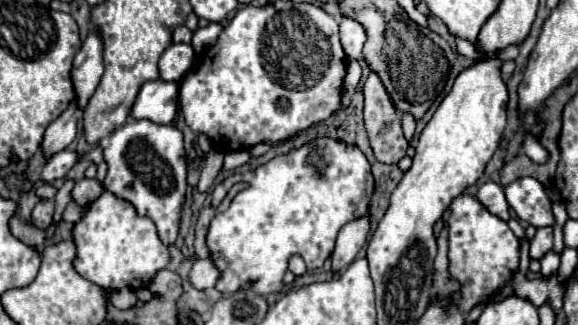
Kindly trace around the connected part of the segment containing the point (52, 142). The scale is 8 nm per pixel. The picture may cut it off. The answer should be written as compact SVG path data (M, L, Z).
M77 99L69 103L69 107L47 127L45 139L43 139L43 151L47 157L67 149L75 135L77 135L77 121L83 117L83 109L79 107Z

